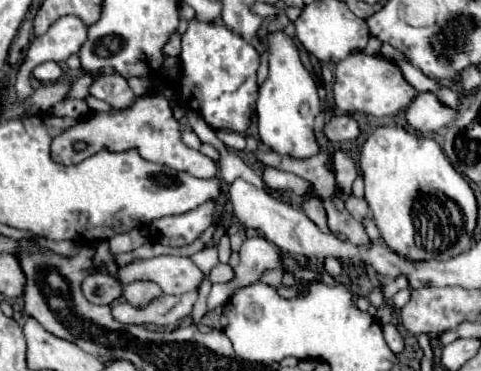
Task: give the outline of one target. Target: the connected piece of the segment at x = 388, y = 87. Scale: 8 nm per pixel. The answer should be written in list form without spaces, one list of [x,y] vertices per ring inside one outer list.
[[[352,53],[344,61],[336,63],[334,71],[334,101],[338,109],[346,113],[364,111],[374,117],[392,117],[406,109],[416,97],[416,91],[406,83],[400,69],[384,57],[368,57],[364,53]]]

